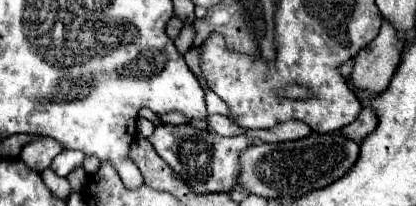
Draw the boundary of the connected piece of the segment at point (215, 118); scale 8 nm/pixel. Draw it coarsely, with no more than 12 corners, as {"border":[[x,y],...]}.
{"border":[[209,114],[209,128],[223,136],[251,134],[235,126],[227,116]]}

